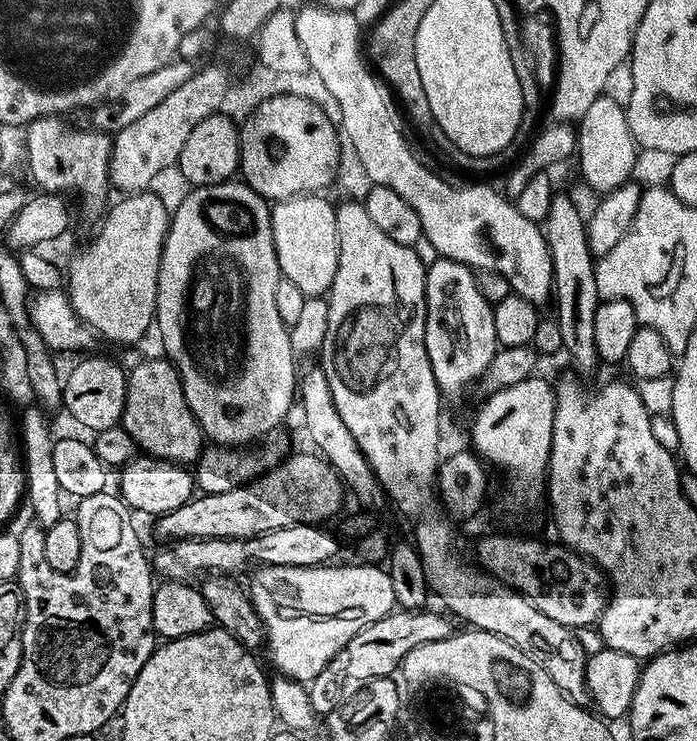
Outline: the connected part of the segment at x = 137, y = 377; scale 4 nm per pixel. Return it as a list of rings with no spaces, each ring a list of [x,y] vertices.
[[[159,359],[144,360],[127,373],[128,389],[122,423],[141,453],[188,466],[204,451],[206,437],[186,402],[178,370],[171,360]]]

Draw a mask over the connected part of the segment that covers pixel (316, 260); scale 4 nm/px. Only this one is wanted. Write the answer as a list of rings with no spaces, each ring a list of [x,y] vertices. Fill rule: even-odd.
[[[320,194],[292,196],[271,205],[272,241],[283,279],[294,282],[302,294],[324,296],[334,282],[338,270],[338,230],[333,201]]]

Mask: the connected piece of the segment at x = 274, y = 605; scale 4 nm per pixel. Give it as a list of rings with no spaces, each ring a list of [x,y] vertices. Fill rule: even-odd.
[[[374,564],[302,566],[259,565],[246,580],[246,591],[264,623],[268,656],[281,677],[310,682],[370,622],[397,607],[392,579]],[[336,567],[336,568],[334,568]],[[256,572],[256,573],[254,573]]]

